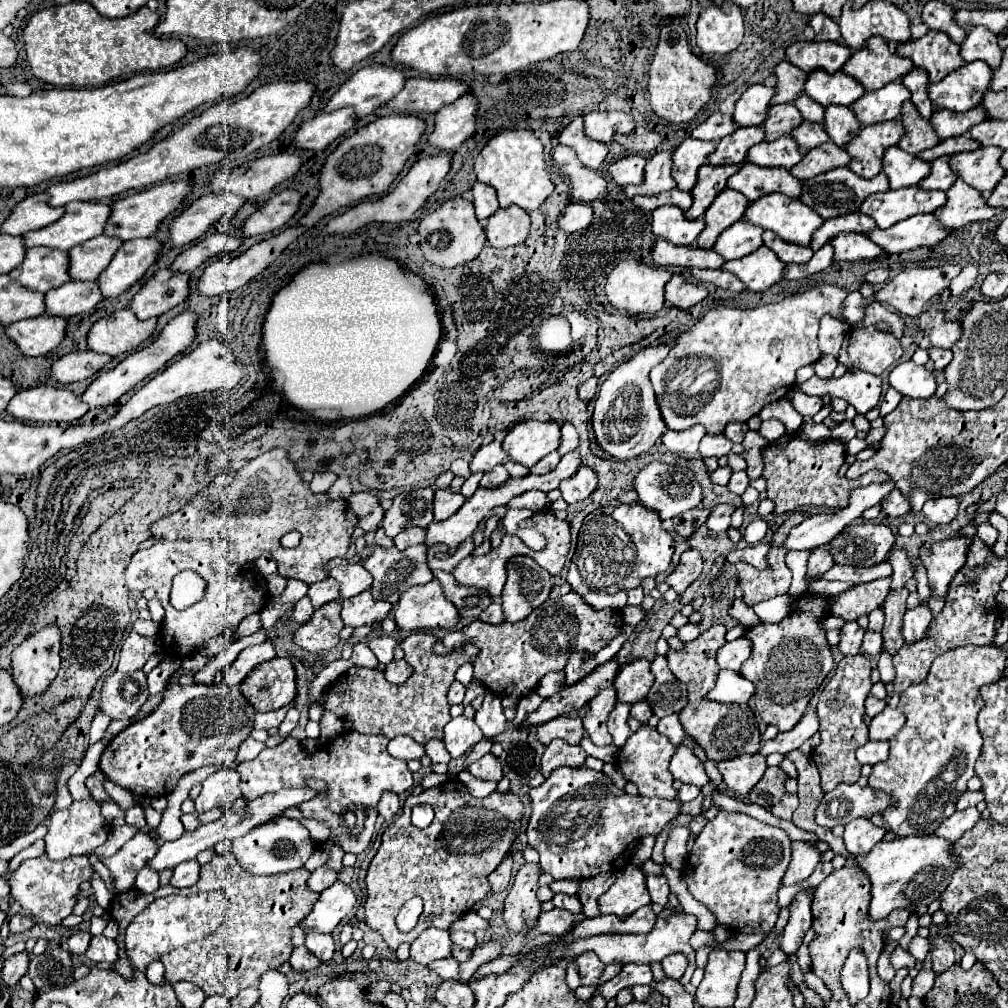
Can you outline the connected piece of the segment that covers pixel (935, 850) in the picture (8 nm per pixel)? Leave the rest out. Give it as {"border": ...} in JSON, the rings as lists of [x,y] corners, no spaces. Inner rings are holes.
{"border":[[[924,836],[924,838],[894,838],[878,842],[870,854],[854,856],[852,864],[862,868],[870,882],[872,882],[872,902],[870,902],[870,920],[884,920],[892,910],[898,908],[912,908],[912,894],[914,894],[914,908],[928,906],[934,902],[948,880],[952,880],[952,868],[956,868],[956,860],[948,856],[952,844],[940,840],[938,836]]]}

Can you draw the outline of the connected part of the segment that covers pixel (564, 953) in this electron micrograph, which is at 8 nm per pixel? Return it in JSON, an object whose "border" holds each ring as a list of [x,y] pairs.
{"border":[[[662,910],[658,914],[656,926],[650,934],[624,934],[624,936],[592,936],[586,940],[578,940],[574,944],[570,944],[568,948],[560,948],[556,946],[552,952],[554,956],[562,956],[564,960],[574,960],[580,952],[584,950],[592,950],[600,956],[600,960],[604,964],[612,964],[612,962],[634,962],[634,964],[652,964],[652,962],[662,962],[668,954],[672,952],[684,952],[688,956],[688,968],[684,976],[679,980],[680,983],[689,983],[696,964],[694,964],[694,950],[688,944],[688,938],[692,936],[692,932],[696,930],[696,918],[684,912],[674,912],[674,910]]]}

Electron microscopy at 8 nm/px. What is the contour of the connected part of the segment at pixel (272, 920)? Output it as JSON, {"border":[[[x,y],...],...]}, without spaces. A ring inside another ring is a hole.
{"border":[[[218,844],[212,862],[202,866],[196,886],[198,890],[220,888],[222,892],[226,892],[226,896],[230,898],[228,920],[216,932],[212,932],[212,936],[164,954],[160,958],[166,968],[164,978],[170,984],[188,980],[200,986],[206,996],[222,994],[226,998],[236,996],[248,986],[256,986],[258,978],[266,970],[280,968],[280,964],[288,960],[294,948],[290,940],[292,928],[306,914],[310,914],[314,902],[318,900],[318,894],[308,892],[308,876],[310,872],[306,868],[272,876],[250,874],[236,862],[228,844]]]}

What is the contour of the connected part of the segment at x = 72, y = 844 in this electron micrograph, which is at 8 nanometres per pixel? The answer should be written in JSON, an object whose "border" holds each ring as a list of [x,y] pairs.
{"border":[[[86,800],[86,802],[72,802],[70,808],[60,810],[60,812],[52,812],[50,820],[48,820],[48,834],[46,834],[46,854],[52,860],[66,860],[70,856],[78,856],[78,854],[92,854],[94,848],[102,846],[108,838],[110,826],[108,822],[102,818],[100,814],[100,806],[94,800]]]}

